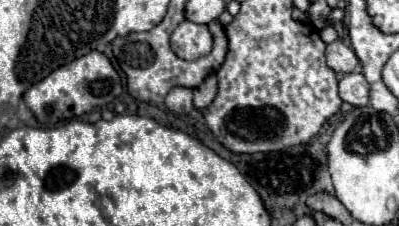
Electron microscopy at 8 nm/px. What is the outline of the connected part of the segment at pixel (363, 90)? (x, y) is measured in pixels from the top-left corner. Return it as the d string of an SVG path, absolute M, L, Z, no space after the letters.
M351 72L339 78L339 96L343 102L351 106L367 106L369 104L369 92L367 92L367 80L363 80L363 74Z

